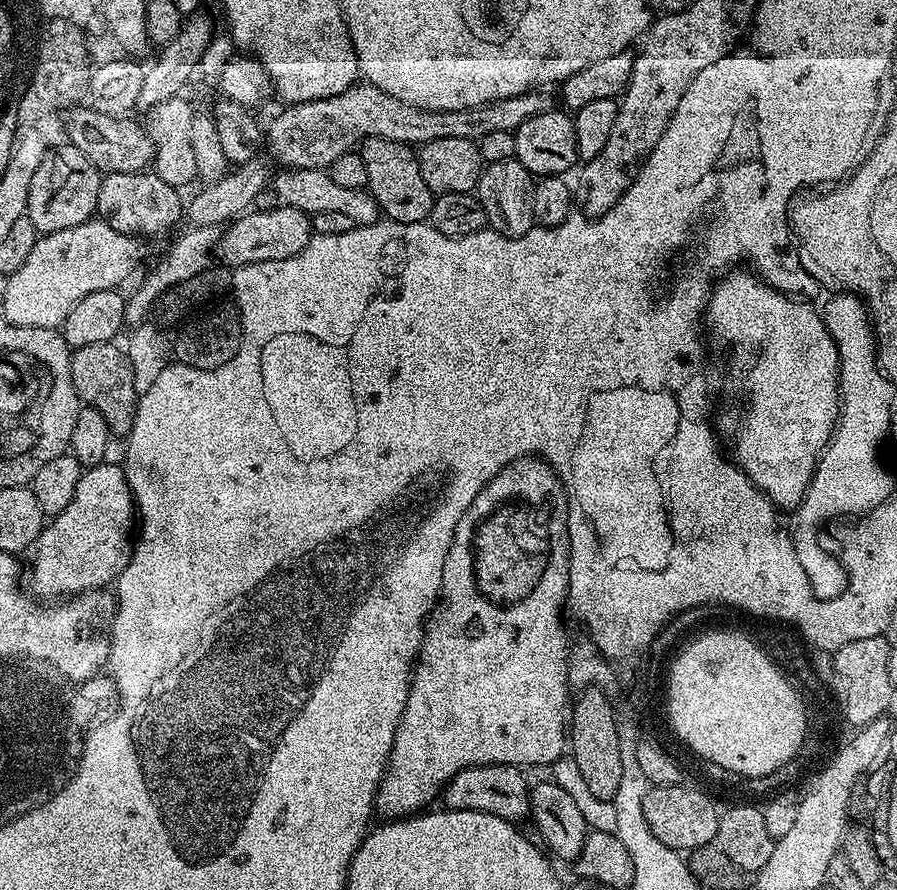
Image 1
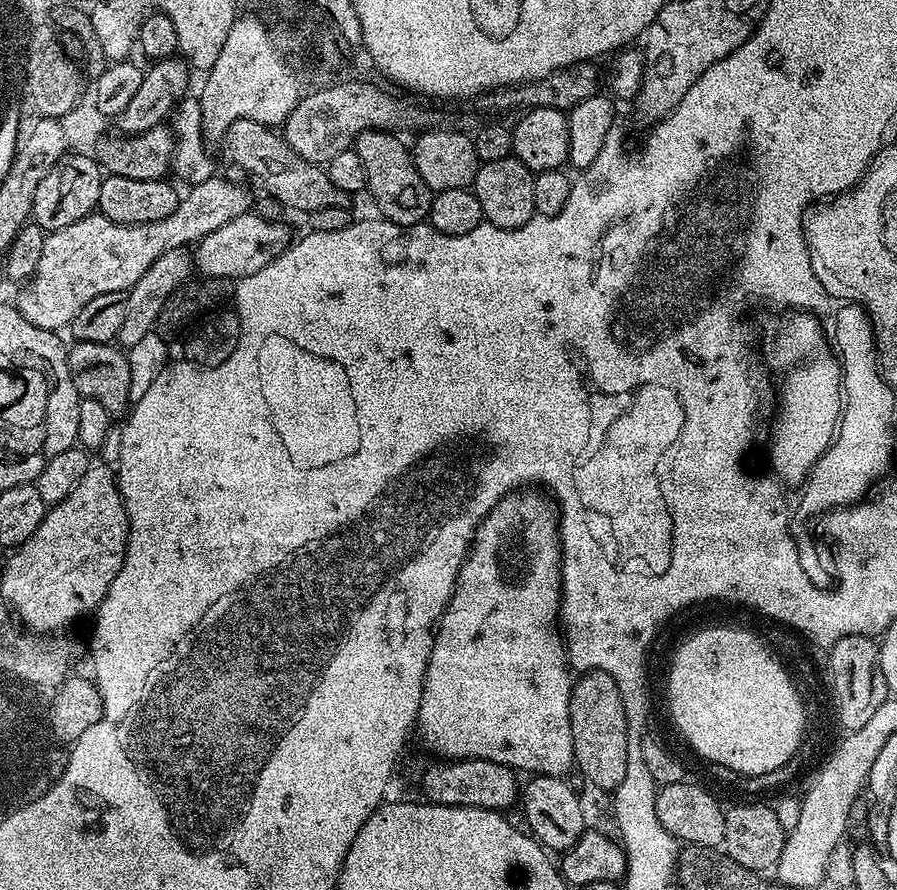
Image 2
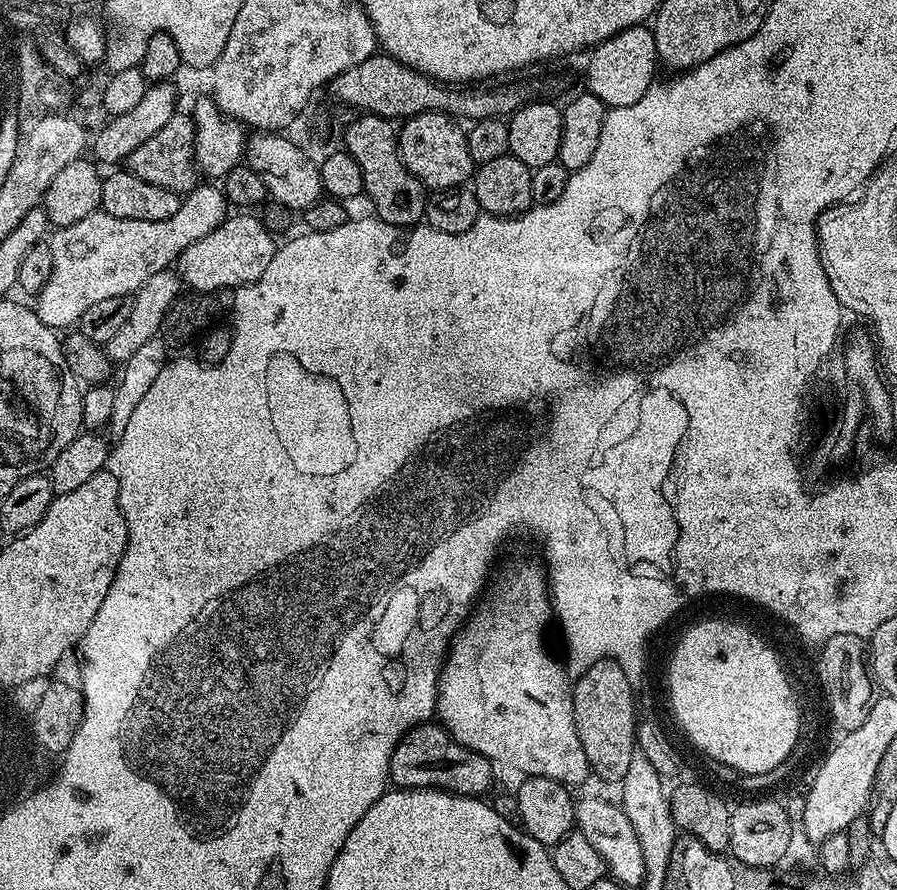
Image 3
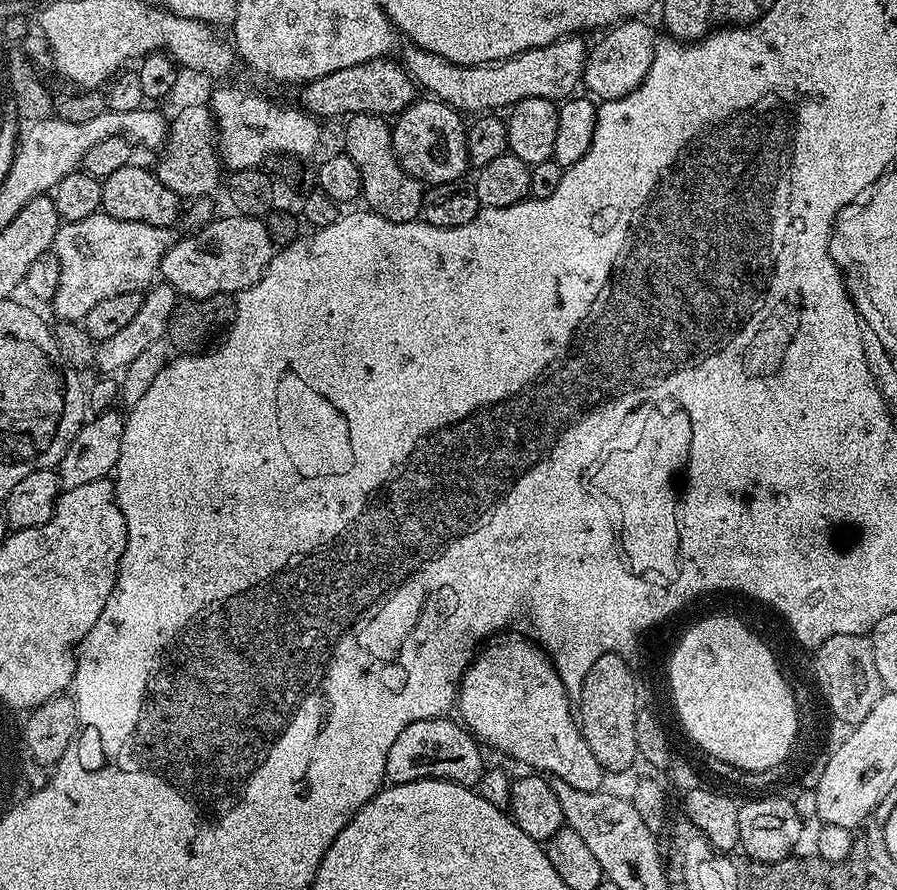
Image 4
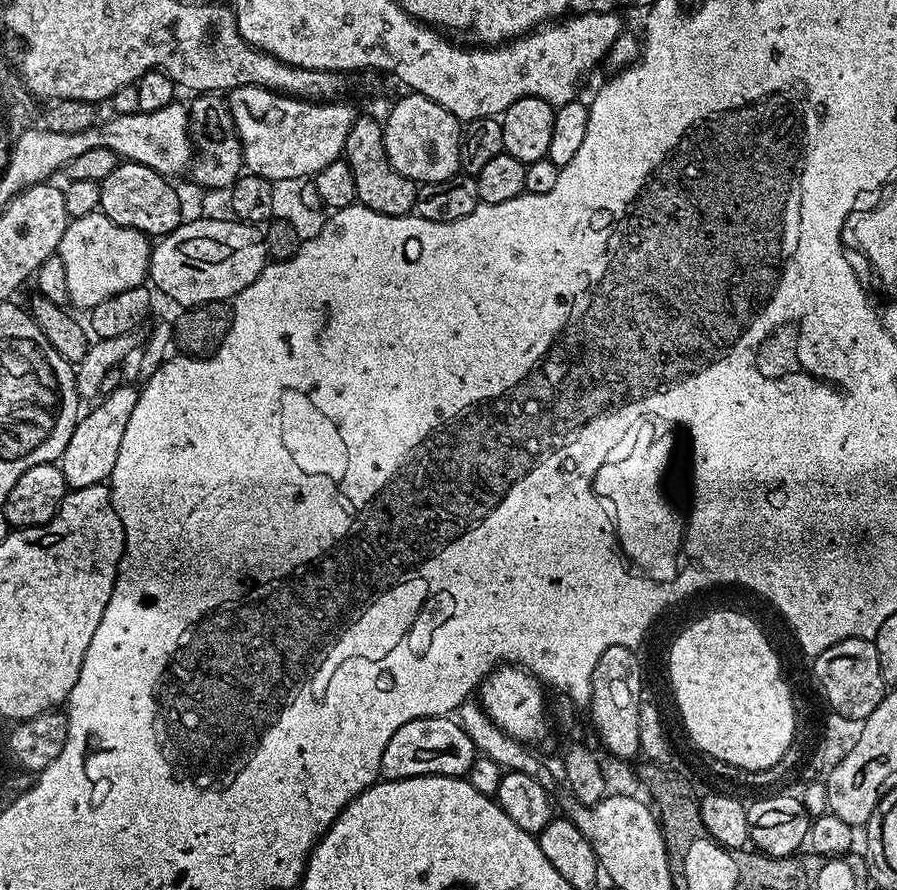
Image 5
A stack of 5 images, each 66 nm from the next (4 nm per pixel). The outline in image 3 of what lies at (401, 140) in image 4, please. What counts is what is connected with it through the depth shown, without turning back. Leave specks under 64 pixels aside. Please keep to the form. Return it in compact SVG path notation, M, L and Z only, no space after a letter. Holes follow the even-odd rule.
M423 112L407 117L398 128L398 147L406 170L410 170L425 189L459 188L473 179L474 165L468 137L465 129L451 116L441 112Z

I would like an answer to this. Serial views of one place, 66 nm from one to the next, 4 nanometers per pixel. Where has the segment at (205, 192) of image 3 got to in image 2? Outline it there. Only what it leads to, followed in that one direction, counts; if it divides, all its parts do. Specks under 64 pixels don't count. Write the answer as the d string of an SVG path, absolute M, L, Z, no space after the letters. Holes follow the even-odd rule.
M213 174L206 182L191 185L187 189L188 196L187 192L181 195L180 204L174 210L174 214L170 214L158 222L119 224L105 216L93 214L70 226L62 226L56 232L47 233L42 246L42 258L38 258L36 273L23 285L24 293L21 294L20 301L18 301L20 313L31 324L39 328L67 329L71 325L72 319L78 314L78 310L82 310L82 306L86 306L86 302L98 298L98 294L127 293L129 288L136 285L138 278L142 278L142 274L146 274L146 270L150 270L150 266L154 266L154 262L158 262L158 258L162 258L162 254L166 254L168 250L196 246L212 231L221 229L226 222L249 211L250 200L248 204L246 189L244 184L235 184L223 175Z

